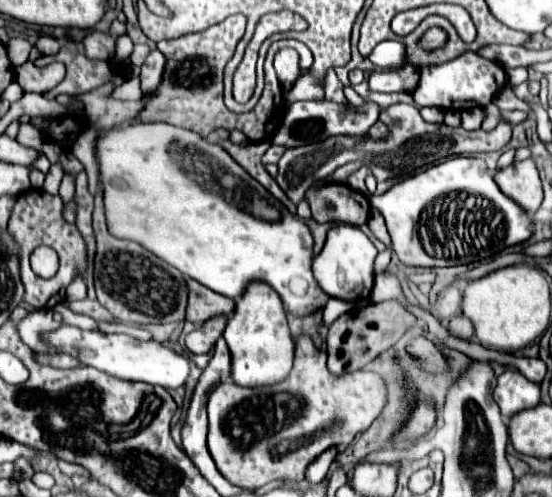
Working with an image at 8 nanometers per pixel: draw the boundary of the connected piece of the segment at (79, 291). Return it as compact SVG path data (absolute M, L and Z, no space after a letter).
M74 276L72 284L66 290L66 298L68 300L82 300L86 298L86 284L84 284L84 276Z

